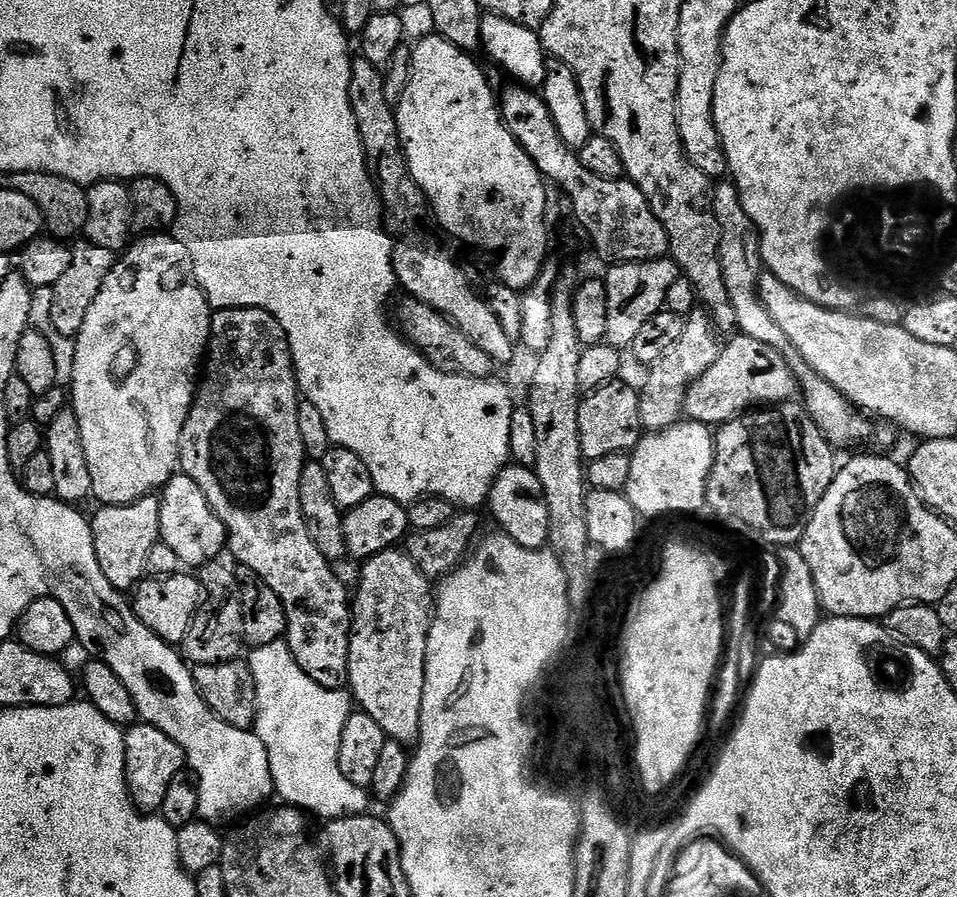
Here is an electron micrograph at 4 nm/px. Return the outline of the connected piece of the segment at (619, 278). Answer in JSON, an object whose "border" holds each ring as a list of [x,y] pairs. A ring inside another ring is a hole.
{"border":[[[671,258],[643,260],[640,264],[612,264],[608,276],[603,277],[608,291],[608,313],[606,314],[606,340],[617,350],[631,349],[634,338],[657,314],[665,311],[668,291],[682,273]]]}

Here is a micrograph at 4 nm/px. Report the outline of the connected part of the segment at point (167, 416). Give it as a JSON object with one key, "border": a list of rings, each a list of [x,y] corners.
{"border":[[[144,234],[139,237],[135,243],[131,245],[117,259],[116,265],[110,270],[110,274],[106,278],[106,282],[102,282],[102,290],[98,290],[98,298],[94,298],[94,302],[90,306],[90,310],[86,314],[86,322],[82,322],[82,330],[74,338],[74,344],[76,344],[76,353],[72,356],[72,388],[70,387],[70,408],[75,412],[78,418],[78,426],[84,429],[82,434],[82,450],[86,450],[86,466],[90,466],[90,482],[92,483],[92,496],[95,499],[100,499],[101,505],[107,506],[110,504],[132,504],[135,500],[140,500],[144,496],[151,496],[157,490],[163,489],[164,485],[168,483],[168,479],[174,475],[177,475],[178,465],[180,462],[180,435],[182,434],[182,426],[186,422],[188,417],[188,411],[192,409],[192,402],[196,399],[196,389],[198,387],[198,377],[202,372],[202,361],[205,359],[208,351],[208,339],[212,336],[212,314],[213,307],[208,302],[207,296],[200,288],[200,285],[196,283],[196,277],[192,275],[192,261],[188,258],[188,251],[186,246],[182,246],[182,242],[176,239],[172,234]]]}

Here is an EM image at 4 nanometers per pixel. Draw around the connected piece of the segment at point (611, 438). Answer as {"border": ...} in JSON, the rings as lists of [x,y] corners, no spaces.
{"border":[[[613,382],[602,386],[596,392],[587,393],[581,399],[578,410],[578,438],[582,442],[582,454],[585,461],[591,462],[598,458],[606,458],[610,454],[628,454],[639,446],[646,429],[642,422],[642,410],[640,409],[640,393],[621,382]]]}

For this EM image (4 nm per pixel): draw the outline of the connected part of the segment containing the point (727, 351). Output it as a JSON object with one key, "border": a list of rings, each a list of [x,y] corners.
{"border":[[[736,334],[720,349],[720,356],[702,378],[692,383],[684,410],[689,420],[709,426],[727,424],[736,417],[751,413],[761,406],[779,406],[797,395],[796,376],[791,363],[779,348],[771,348],[754,338]]]}

